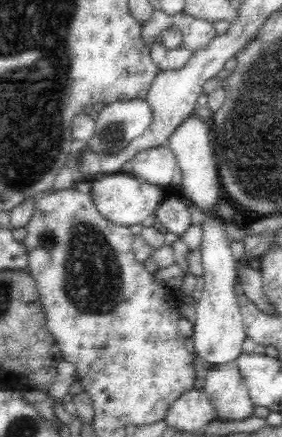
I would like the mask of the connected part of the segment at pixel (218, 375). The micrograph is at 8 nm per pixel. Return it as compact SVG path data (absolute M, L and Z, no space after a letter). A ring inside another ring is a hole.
M236 361L212 366L202 390L222 421L246 420L254 414L254 403Z

